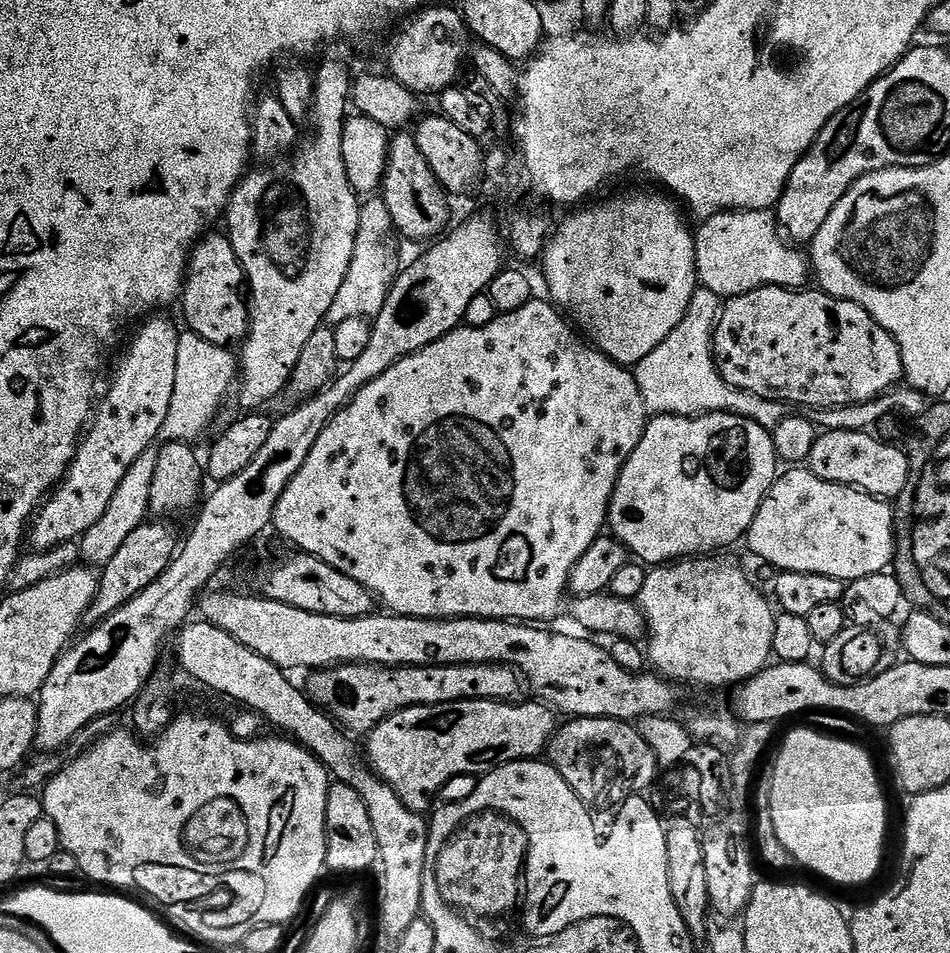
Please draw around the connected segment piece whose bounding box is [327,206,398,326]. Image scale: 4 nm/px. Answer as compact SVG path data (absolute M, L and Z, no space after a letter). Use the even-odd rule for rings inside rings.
M376 206L360 213L360 229L354 242L354 258L350 258L350 270L346 270L346 278L342 282L342 287L338 289L338 295L334 297L334 306L330 306L327 323L335 326L346 322L346 318L362 318L366 321L373 321L378 314L382 314L382 306L386 306L388 292L397 278L398 267L396 268L396 252L392 249L392 244L388 241L388 232L393 231L390 214L384 211L383 207Z

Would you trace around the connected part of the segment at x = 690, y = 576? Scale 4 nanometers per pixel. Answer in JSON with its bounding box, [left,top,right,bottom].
[638,558,777,688]

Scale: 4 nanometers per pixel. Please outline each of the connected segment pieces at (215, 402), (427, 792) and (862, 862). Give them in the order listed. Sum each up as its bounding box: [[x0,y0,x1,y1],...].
[[160,330,238,442],[366,700,558,814],[770,734,888,884]]

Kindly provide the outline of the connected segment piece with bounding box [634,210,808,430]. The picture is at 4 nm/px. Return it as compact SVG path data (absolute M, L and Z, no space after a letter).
M768 210L719 212L699 226L701 228L697 227L694 232L696 274L699 283L703 286L697 287L695 294L690 298L690 306L682 322L678 322L678 326L670 330L666 342L662 342L662 346L658 346L655 350L650 350L650 354L646 354L642 362L634 365L634 375L638 382L638 390L642 394L644 408L652 416L705 416L711 412L734 412L738 416L745 416L747 420L758 422L758 426L771 430L778 426L778 422L784 420L785 405L779 400L767 400L761 396L731 388L722 378L716 359L712 357L712 334L722 307L722 300L716 296L731 298L759 288L803 289L807 285L804 283L808 280L808 260L800 253L803 251L799 247L793 246L785 239L776 223L775 215Z

